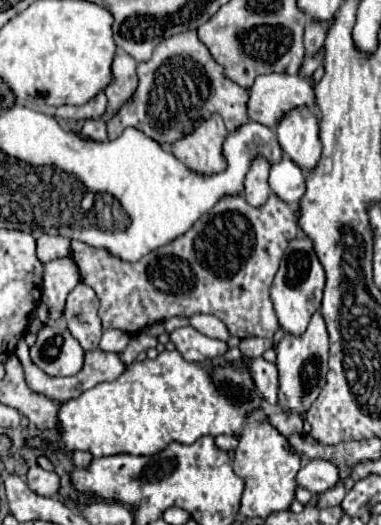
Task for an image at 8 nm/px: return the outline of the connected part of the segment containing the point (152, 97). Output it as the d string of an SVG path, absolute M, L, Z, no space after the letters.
M193 29L161 41L153 51L153 57L137 65L137 77L137 91L107 123L109 139L119 137L125 127L137 127L159 145L171 145L185 133L193 131L193 127L211 113L219 113L223 121L229 123L229 131L235 131L249 121L249 93L225 77L221 65L211 57L209 49L199 41L197 31Z

